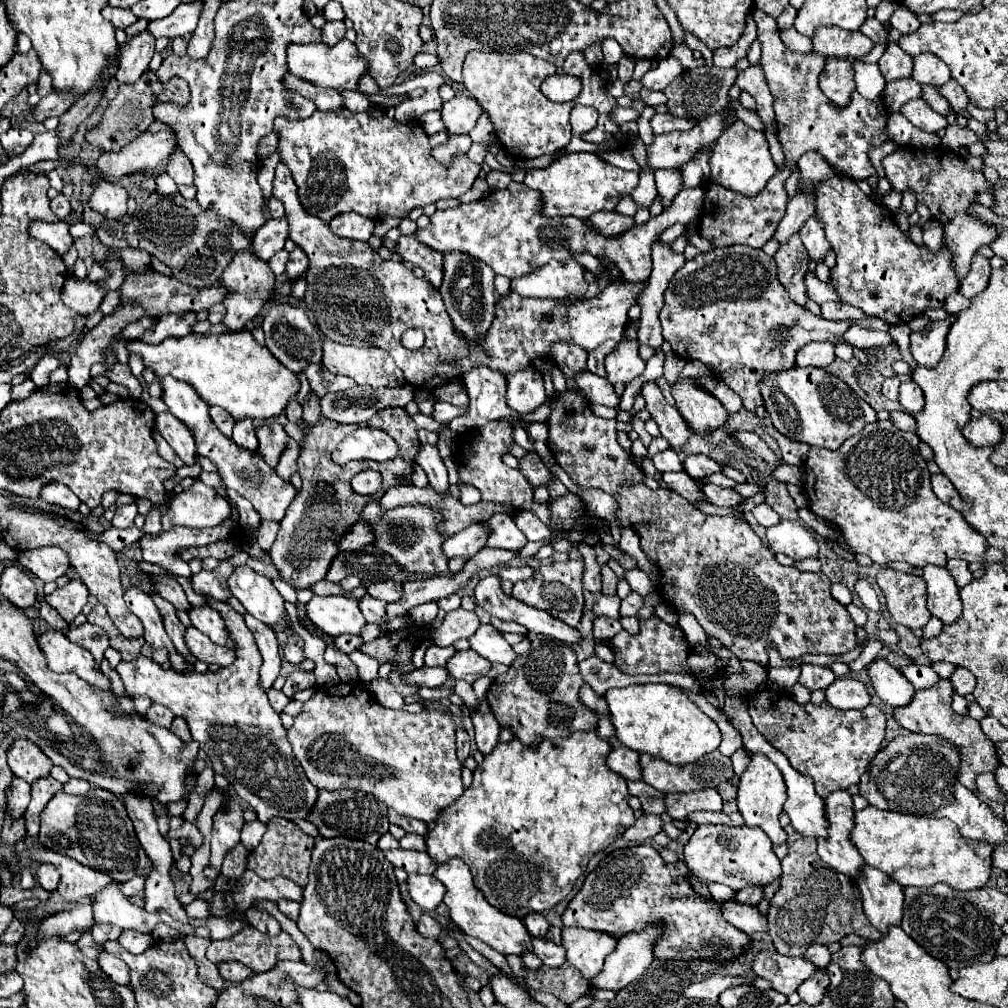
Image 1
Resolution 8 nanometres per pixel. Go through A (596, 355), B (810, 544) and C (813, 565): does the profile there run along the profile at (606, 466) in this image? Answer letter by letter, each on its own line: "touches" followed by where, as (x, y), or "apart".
A: touches (586, 361)
B: touches (770, 549)
C: touches (805, 571)

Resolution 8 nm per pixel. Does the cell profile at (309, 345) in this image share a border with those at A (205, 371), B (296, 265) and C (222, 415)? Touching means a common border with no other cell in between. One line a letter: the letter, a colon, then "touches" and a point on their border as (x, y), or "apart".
A: touches (279, 360)
B: apart
C: apart

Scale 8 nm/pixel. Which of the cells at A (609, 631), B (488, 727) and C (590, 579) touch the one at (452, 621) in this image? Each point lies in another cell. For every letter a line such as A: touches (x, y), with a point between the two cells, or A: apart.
A: apart
B: apart
C: apart

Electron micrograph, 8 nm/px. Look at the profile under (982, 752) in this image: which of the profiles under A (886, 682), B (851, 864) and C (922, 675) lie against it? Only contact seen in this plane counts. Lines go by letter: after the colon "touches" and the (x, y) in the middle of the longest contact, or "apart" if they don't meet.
A: touches (906, 703)
B: apart
C: touches (928, 688)

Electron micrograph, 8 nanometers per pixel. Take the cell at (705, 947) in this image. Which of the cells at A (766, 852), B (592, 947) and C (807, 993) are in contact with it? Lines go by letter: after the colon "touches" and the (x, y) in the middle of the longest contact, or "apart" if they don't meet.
A: touches (687, 869)
B: touches (593, 930)
C: apart

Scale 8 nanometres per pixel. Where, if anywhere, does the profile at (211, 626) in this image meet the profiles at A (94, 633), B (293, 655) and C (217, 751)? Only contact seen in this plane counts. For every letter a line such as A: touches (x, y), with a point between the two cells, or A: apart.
A: apart
B: apart
C: touches (224, 624)

